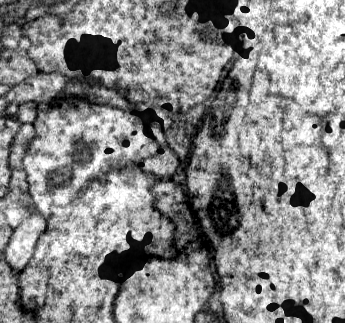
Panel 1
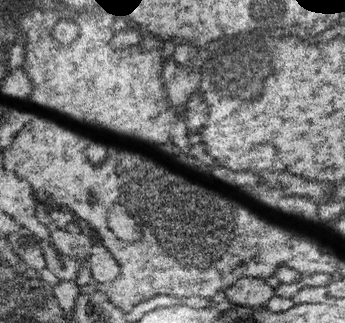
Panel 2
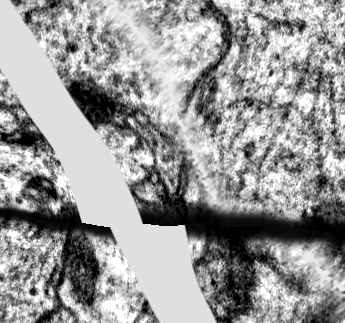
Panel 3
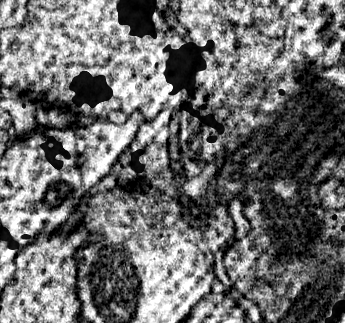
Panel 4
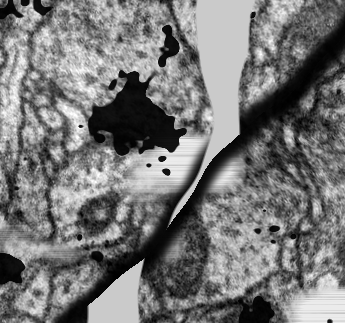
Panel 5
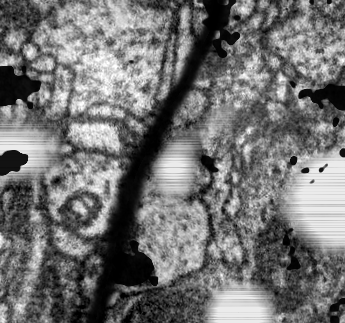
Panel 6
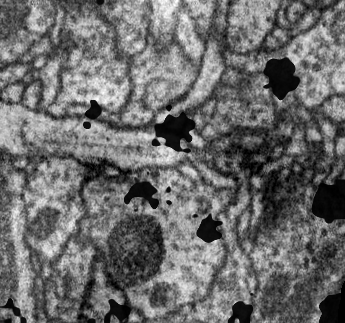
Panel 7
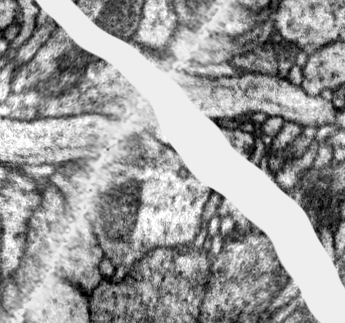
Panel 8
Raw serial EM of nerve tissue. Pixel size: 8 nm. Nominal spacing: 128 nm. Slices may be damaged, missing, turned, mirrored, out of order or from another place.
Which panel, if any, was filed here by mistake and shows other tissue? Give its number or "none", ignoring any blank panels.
2

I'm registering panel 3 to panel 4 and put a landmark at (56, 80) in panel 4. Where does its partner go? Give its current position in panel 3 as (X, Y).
(85, 68)

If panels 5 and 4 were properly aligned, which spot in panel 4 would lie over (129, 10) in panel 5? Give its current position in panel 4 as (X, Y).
(89, 4)

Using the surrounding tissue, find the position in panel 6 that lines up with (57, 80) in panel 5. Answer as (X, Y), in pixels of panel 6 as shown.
(52, 61)

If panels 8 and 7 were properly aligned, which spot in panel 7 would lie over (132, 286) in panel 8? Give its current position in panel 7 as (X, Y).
(161, 306)

